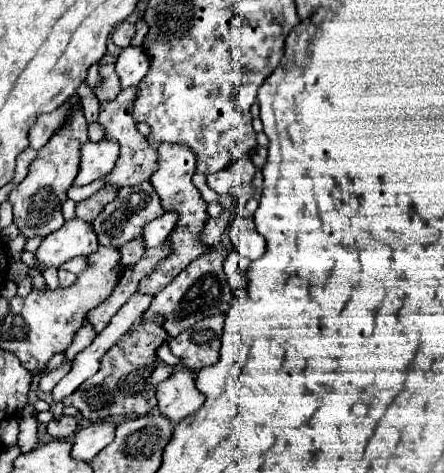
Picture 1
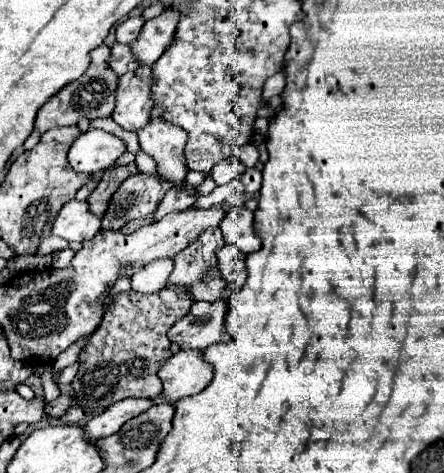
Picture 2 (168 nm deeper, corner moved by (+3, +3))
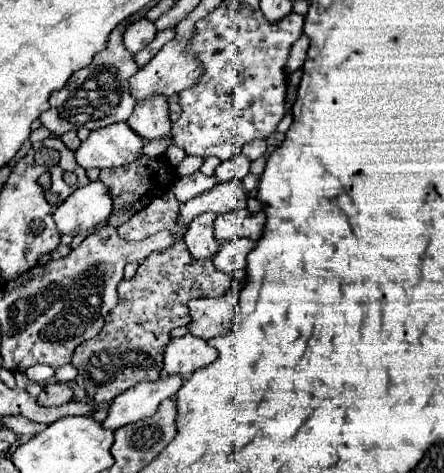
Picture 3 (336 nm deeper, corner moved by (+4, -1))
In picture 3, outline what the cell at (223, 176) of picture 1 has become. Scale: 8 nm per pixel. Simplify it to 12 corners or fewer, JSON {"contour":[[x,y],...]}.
{"contour":[[244,154],[220,162],[214,176],[218,182],[242,180],[250,160]]}

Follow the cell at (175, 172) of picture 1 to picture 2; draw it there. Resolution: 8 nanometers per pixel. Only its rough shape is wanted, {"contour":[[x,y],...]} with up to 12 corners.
{"contour":[[163,118],[137,130],[157,176],[185,182],[185,132]]}

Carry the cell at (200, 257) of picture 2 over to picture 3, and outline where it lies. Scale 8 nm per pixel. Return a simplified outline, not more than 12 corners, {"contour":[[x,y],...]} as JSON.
{"contour":[[216,214],[196,216],[184,234],[192,258],[214,258]]}

